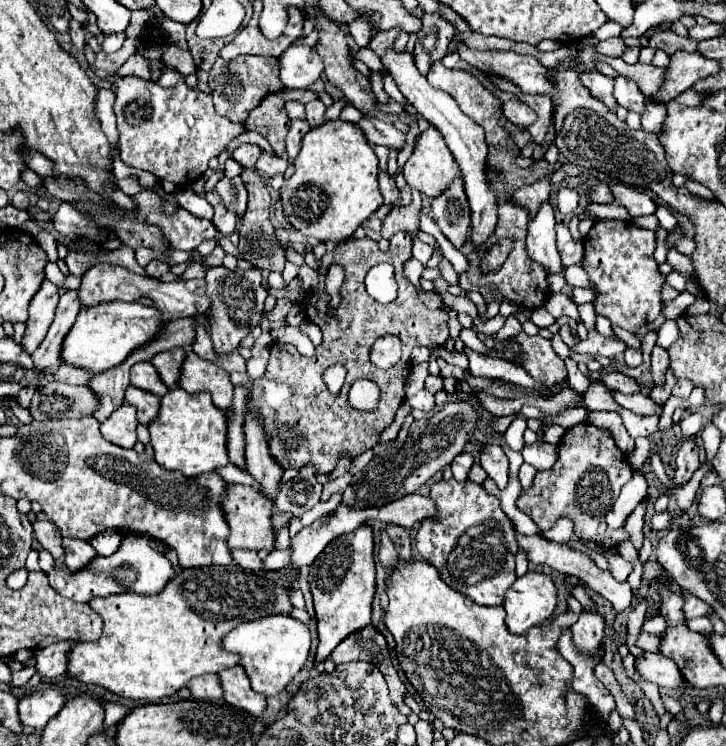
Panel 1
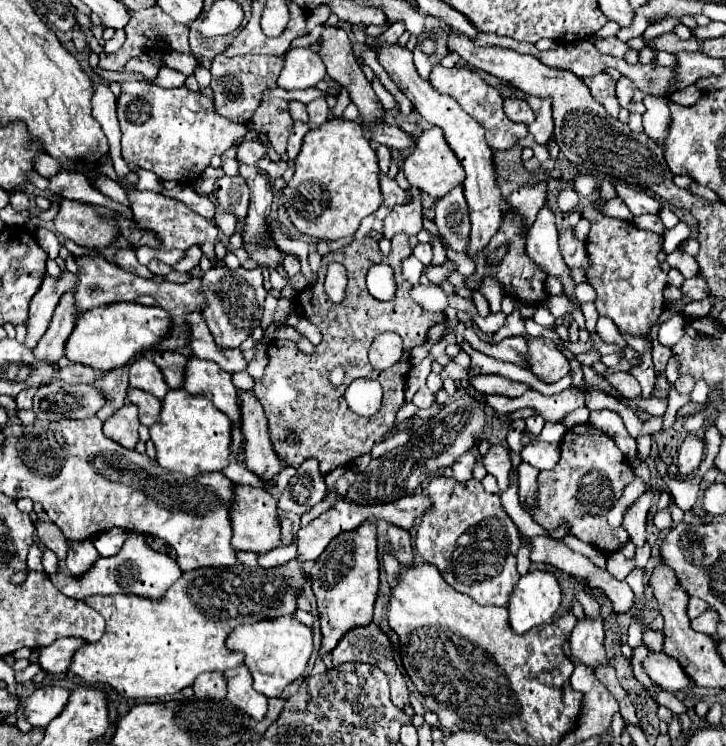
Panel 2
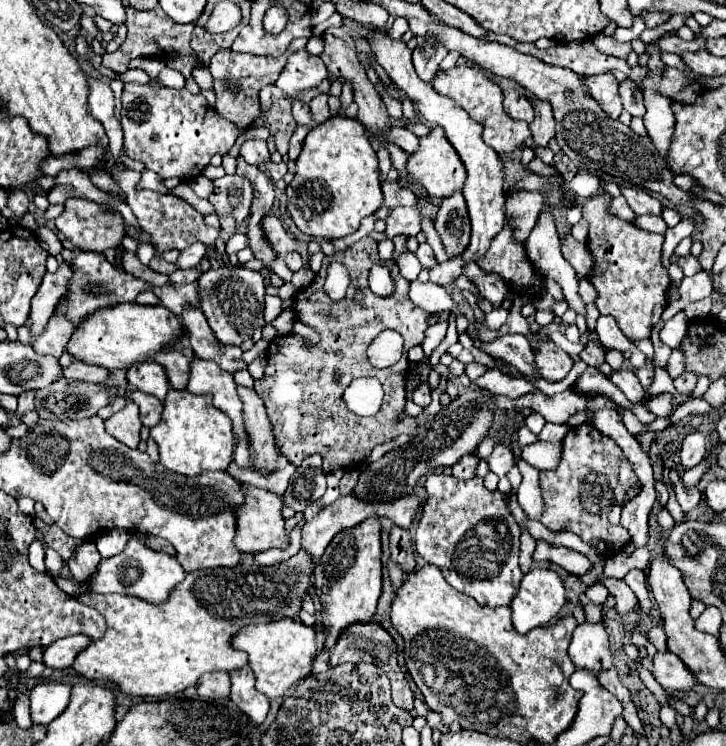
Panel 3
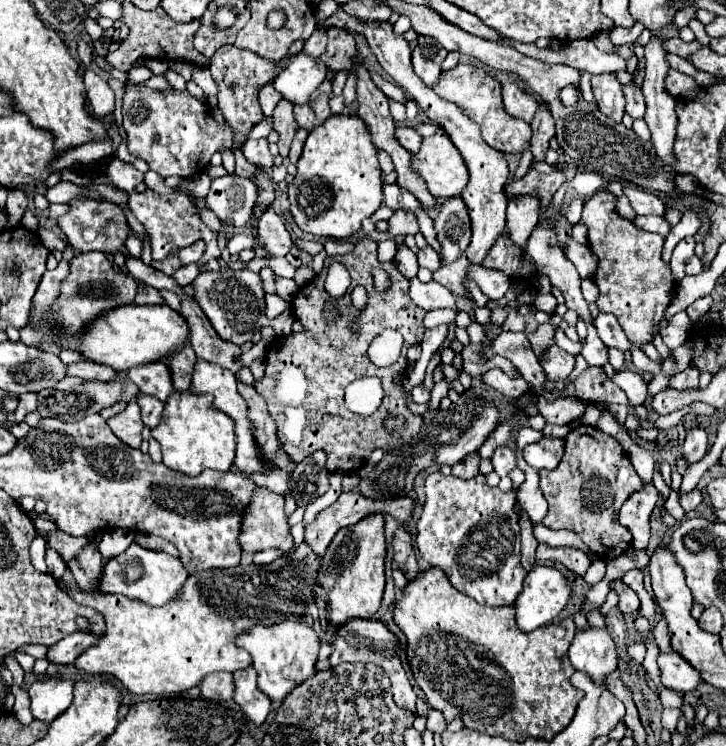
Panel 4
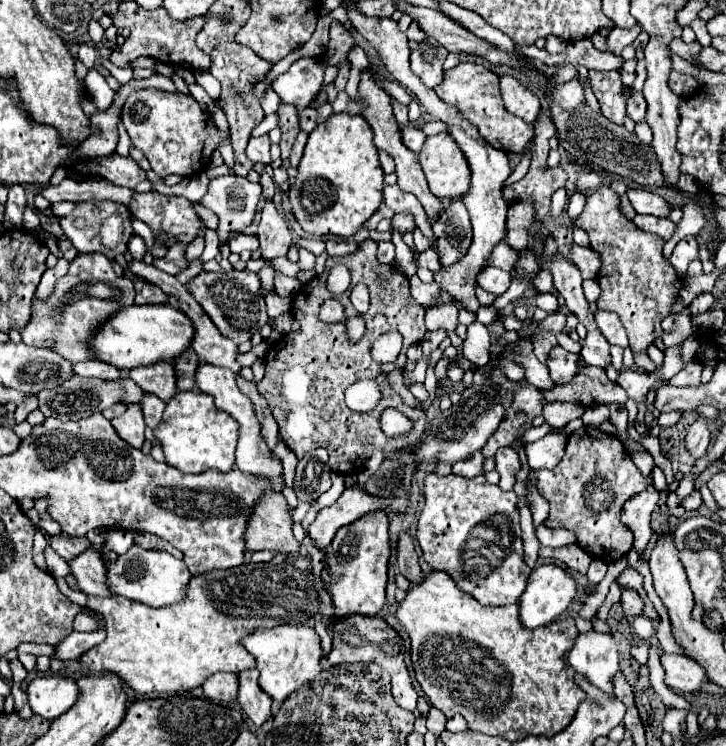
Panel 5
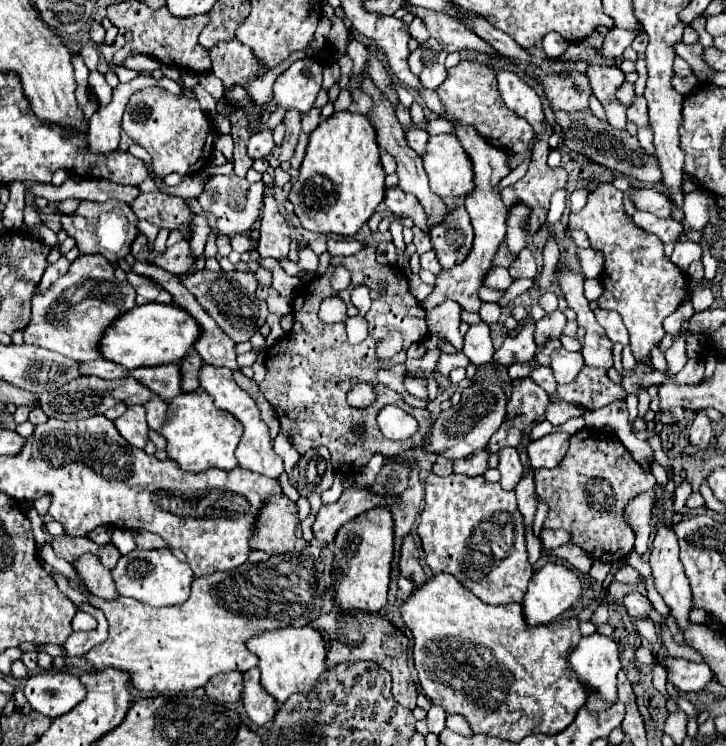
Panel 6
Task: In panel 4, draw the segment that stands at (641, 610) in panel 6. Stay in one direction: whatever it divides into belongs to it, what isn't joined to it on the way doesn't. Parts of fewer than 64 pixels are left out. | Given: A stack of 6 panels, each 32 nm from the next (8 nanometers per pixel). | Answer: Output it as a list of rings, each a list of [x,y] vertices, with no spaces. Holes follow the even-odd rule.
[[[612,580],[610,582],[610,588],[618,594],[618,608],[620,608],[622,614],[632,614],[632,612],[638,612],[640,610],[640,600],[638,600],[636,592],[630,590],[624,582]]]

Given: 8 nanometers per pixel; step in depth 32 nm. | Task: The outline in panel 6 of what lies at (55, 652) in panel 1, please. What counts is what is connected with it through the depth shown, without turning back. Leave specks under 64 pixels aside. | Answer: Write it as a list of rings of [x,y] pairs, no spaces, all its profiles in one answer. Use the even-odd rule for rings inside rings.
[[[82,604],[80,608],[86,610],[86,612],[90,612],[98,620],[98,628],[90,630],[90,632],[72,632],[70,638],[62,644],[66,658],[70,658],[70,656],[82,656],[82,654],[86,654],[88,650],[92,650],[94,646],[102,644],[108,638],[108,622],[106,622],[104,614],[100,610],[96,610],[96,608],[92,608],[92,606],[86,606],[86,604]]]

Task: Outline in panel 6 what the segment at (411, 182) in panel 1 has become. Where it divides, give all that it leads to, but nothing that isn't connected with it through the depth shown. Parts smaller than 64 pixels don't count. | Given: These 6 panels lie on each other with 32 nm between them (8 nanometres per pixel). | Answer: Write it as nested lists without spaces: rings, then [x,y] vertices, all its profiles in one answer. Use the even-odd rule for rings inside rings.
[[[454,134],[430,136],[420,156],[430,180],[430,190],[444,200],[458,200],[474,188],[474,172],[468,154]]]

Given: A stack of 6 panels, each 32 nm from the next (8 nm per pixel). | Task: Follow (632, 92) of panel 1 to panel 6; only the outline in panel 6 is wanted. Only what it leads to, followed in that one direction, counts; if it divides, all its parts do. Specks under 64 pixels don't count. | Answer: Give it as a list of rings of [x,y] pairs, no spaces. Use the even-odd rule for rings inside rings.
[[[634,96],[634,102],[628,108],[628,120],[632,120],[636,126],[650,126],[648,122],[648,106],[642,96]]]

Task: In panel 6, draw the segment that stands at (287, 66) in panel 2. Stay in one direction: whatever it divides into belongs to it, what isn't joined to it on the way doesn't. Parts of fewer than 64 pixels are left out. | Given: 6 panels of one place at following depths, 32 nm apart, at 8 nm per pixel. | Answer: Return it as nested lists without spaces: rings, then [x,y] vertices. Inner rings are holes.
[[[304,58],[294,62],[284,74],[280,74],[274,82],[278,108],[268,116],[264,124],[258,126],[256,132],[276,128],[288,108],[296,108],[298,112],[310,110],[318,92],[322,90],[322,70],[324,62],[314,62],[314,58]]]

